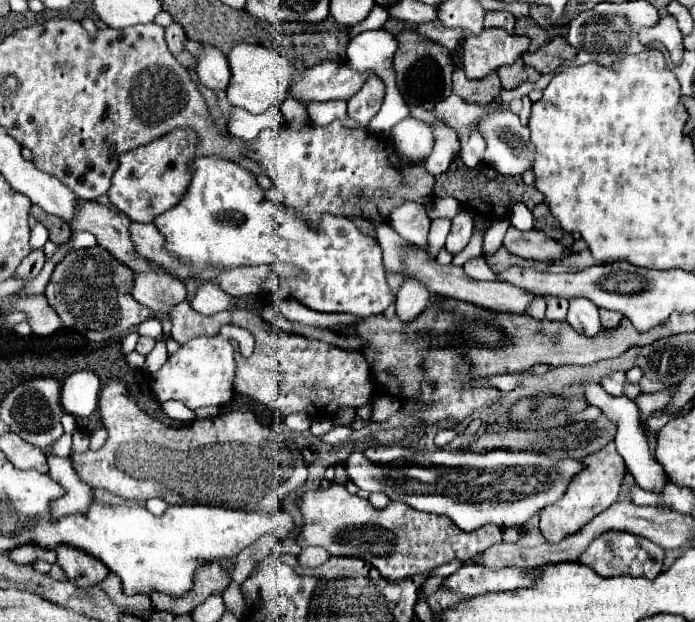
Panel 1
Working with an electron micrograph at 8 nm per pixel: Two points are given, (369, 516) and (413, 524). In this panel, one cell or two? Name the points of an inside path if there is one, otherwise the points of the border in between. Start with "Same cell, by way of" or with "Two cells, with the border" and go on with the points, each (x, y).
Same cell, by way of (391, 517)

